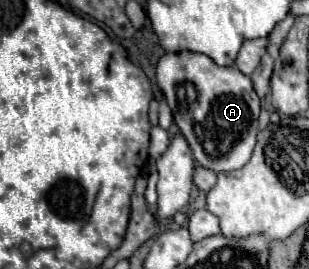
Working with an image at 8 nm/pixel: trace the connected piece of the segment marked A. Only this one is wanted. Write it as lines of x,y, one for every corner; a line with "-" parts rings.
184,52
184,54
166,54
156,66
156,80
174,114
176,126
180,128
184,138
188,138
188,144
192,146
194,158
200,166
206,166
214,172
228,172
238,170
250,160
250,154
256,144
258,114
260,114
260,98
252,86
250,76
240,74
240,70
236,70
234,66
230,68
216,66
204,54

